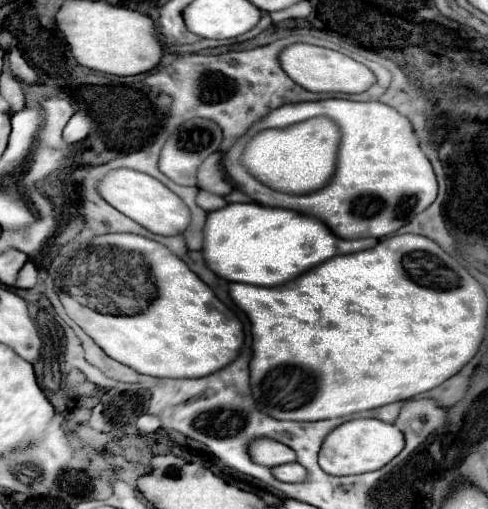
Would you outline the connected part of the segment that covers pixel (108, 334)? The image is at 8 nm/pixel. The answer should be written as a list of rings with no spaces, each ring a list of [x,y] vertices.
[[[103,234],[71,254],[55,278],[67,316],[113,360],[157,378],[201,378],[233,362],[243,346],[239,318],[167,246],[137,234]]]

